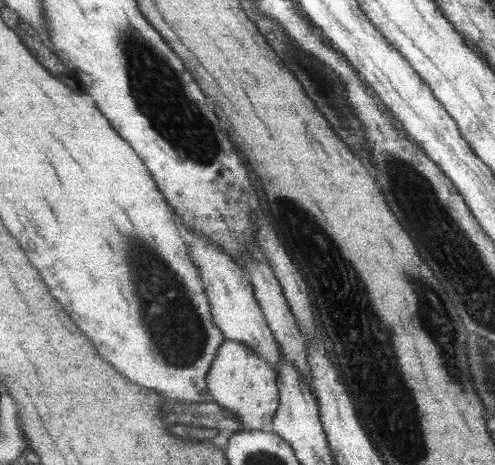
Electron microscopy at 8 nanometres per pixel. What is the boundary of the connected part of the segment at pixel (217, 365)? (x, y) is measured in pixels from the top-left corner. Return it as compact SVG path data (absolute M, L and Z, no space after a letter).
M226 339L209 370L207 388L213 402L239 417L243 425L242 431L261 430L274 433L273 421L282 405L278 374L271 364L259 357L256 350L242 342Z

